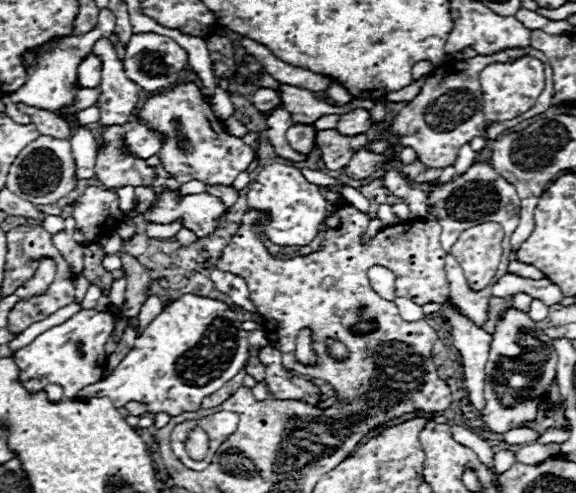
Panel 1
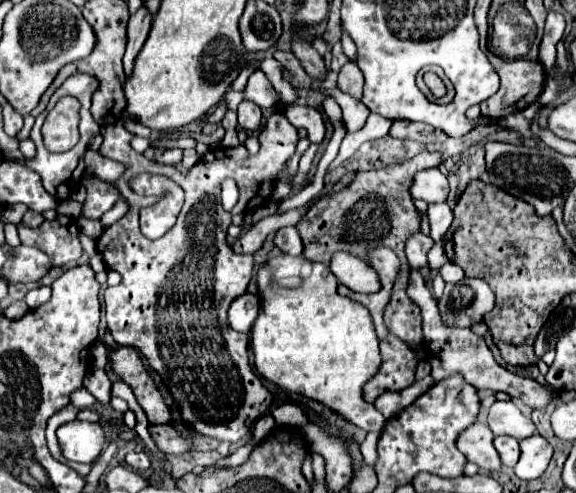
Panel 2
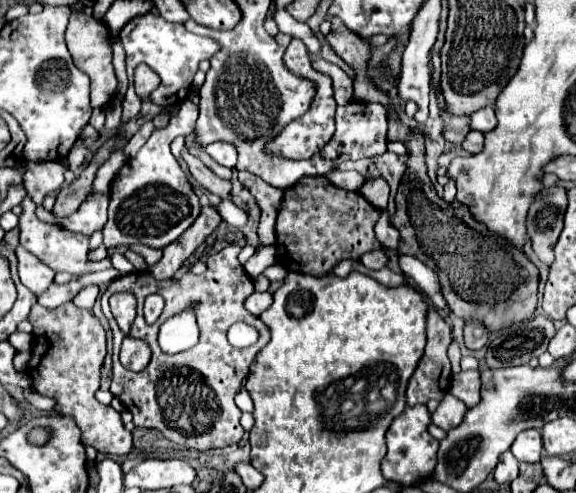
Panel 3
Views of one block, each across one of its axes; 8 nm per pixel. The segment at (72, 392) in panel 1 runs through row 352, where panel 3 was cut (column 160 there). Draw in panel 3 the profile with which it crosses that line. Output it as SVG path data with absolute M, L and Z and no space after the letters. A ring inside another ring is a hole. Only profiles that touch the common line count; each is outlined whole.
M144 14L132 18L122 30L120 30L120 40L126 50L126 66L128 66L128 78L130 78L130 88L126 92L126 98L122 102L122 122L132 120L140 112L142 100L134 92L134 82L132 74L138 64L148 64L158 76L160 76L160 86L152 92L152 102L158 106L178 106L184 102L184 98L190 92L190 84L194 74L198 72L198 64L206 58L212 58L214 52L218 52L218 44L212 38L196 36L184 28L184 24L174 24L164 20L162 16L154 14Z

